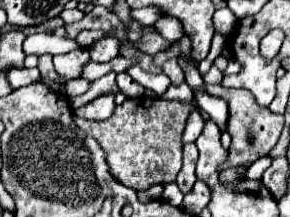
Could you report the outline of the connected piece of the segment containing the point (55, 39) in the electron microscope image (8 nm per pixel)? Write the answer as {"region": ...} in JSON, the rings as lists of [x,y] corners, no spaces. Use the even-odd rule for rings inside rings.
{"region":[[[60,27],[55,34],[33,34],[25,38],[23,51],[25,55],[43,56],[43,54],[65,54],[73,48],[80,48],[77,42],[73,42],[66,34],[65,27]]]}

